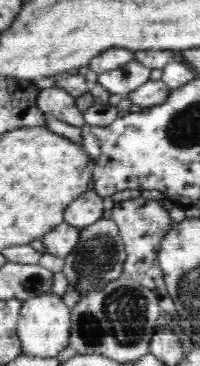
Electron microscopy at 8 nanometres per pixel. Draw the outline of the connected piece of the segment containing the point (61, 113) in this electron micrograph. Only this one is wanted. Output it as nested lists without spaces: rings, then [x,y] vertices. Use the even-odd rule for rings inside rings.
[[[60,87],[43,89],[37,95],[37,107],[46,115],[75,127],[85,127],[87,113],[76,106],[76,98]]]

